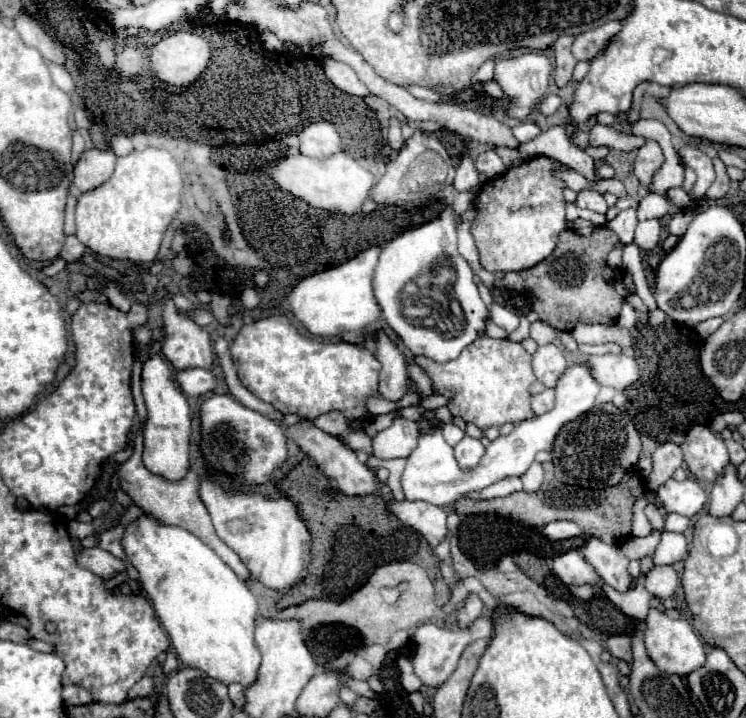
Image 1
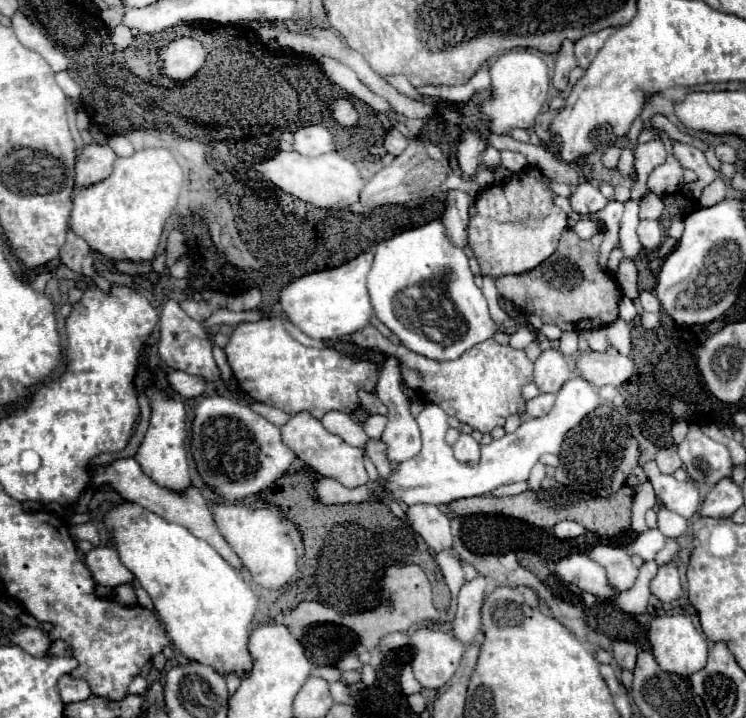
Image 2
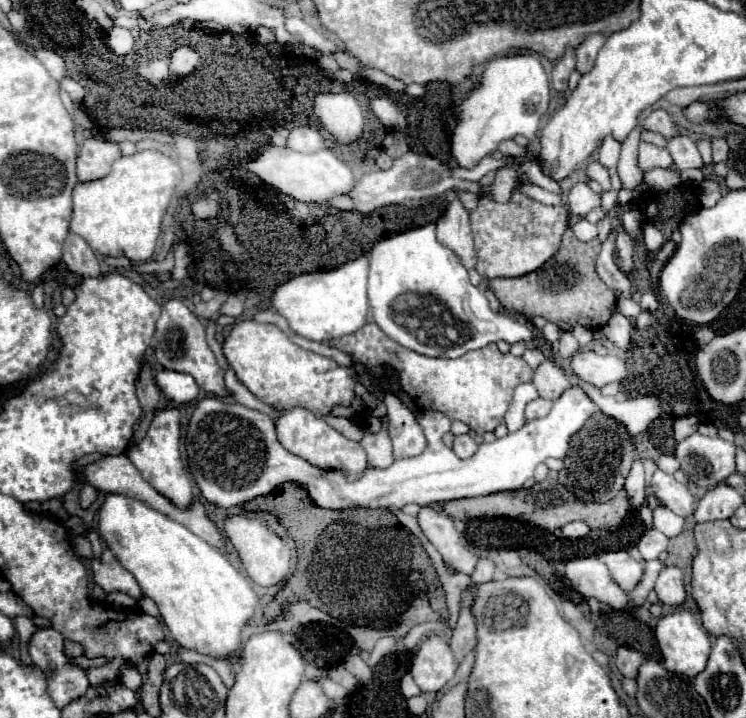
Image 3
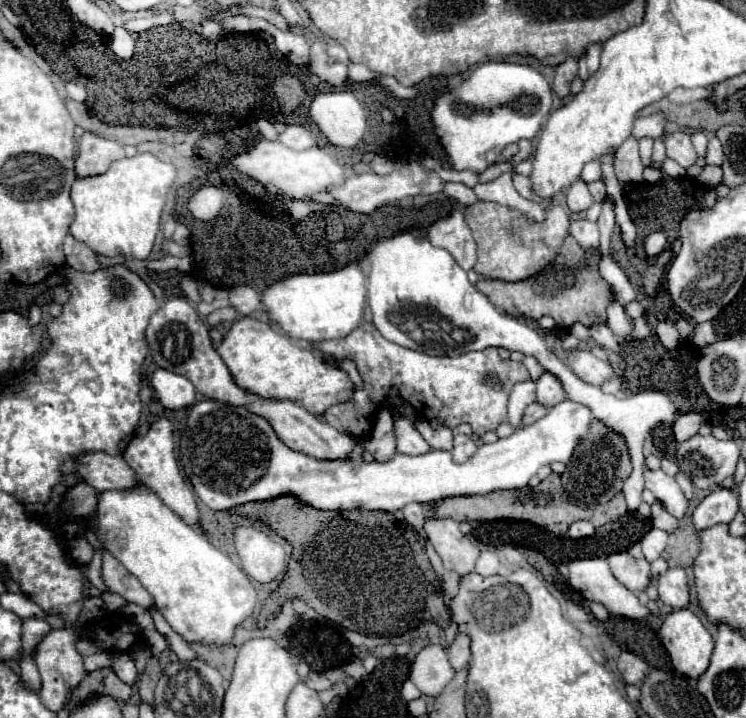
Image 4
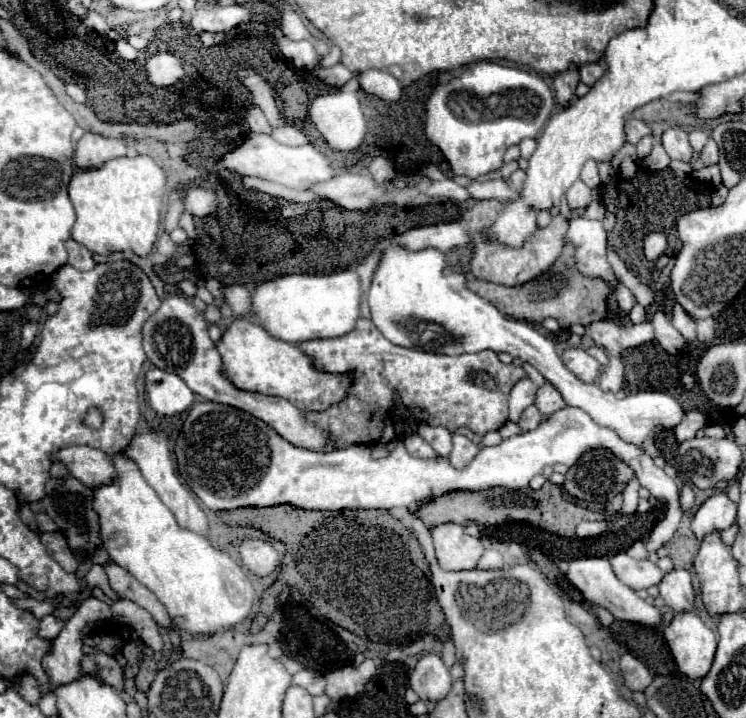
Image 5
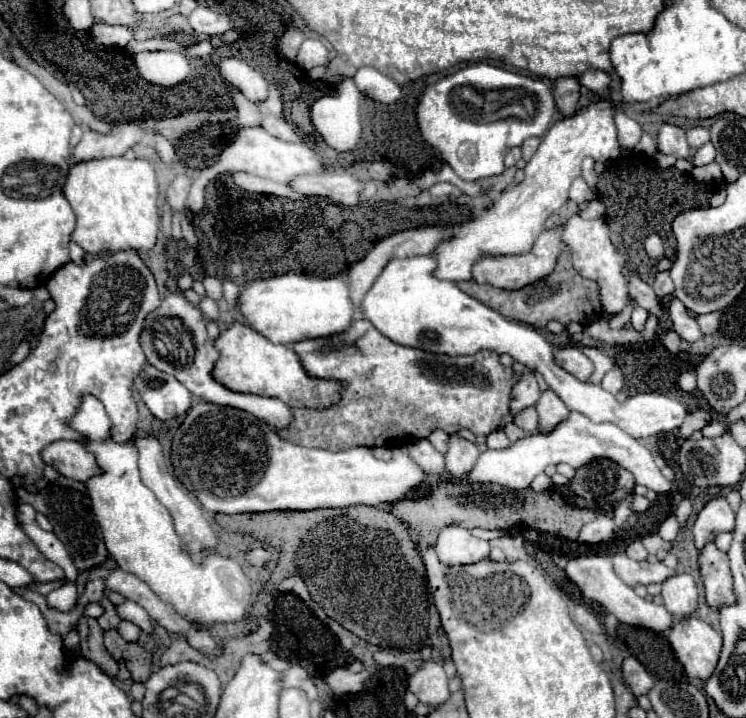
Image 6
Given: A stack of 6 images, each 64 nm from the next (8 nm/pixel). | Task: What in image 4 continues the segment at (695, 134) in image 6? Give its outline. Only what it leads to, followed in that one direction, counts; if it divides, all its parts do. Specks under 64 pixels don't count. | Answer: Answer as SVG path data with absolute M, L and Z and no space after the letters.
M694 132L694 134L692 134L692 144L694 144L698 156L704 158L704 156L706 156L706 148L708 148L708 138L706 138L706 134L704 134L704 132Z

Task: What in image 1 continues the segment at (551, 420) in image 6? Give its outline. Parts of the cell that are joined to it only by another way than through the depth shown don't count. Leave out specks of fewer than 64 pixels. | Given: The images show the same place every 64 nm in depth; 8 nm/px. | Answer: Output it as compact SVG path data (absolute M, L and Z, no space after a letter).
M556 344L538 346L538 350L532 356L532 368L540 382L544 382L548 388L556 386L556 380L560 378L560 372L566 368L566 358L562 348Z

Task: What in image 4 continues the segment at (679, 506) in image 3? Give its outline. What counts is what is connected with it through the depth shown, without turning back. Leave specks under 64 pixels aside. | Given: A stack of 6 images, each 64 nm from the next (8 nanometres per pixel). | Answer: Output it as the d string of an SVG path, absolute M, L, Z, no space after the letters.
M646 470L644 474L646 474L646 488L664 504L664 508L666 508L672 516L684 518L690 502L688 502L688 498L684 496L684 492L682 492L682 488L678 486L678 482L676 482L672 476L664 474L662 470L654 470L654 472Z

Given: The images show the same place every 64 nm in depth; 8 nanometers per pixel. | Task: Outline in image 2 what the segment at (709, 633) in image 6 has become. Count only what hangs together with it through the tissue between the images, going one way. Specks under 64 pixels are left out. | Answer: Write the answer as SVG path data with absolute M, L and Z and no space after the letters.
M672 614L672 616L654 616L648 630L648 642L658 666L664 672L674 672L680 676L690 676L706 666L708 642L700 628L694 626L690 616L686 614Z

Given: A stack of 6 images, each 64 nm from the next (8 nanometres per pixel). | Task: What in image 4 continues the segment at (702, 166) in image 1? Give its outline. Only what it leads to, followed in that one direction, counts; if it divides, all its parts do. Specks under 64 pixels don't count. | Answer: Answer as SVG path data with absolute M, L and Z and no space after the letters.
M672 132L672 134L666 134L666 154L670 158L674 158L680 166L688 168L692 164L696 164L698 156L696 156L696 150L692 146L692 140L686 132Z

